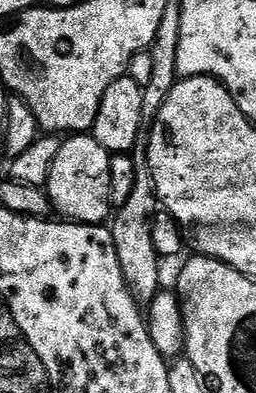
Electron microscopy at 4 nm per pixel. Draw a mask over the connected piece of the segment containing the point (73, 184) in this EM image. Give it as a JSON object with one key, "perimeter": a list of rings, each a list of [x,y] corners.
{"perimeter":[[[71,135],[60,144],[57,159],[53,163],[53,171],[49,171],[49,179],[45,186],[47,198],[51,200],[52,210],[60,218],[81,225],[103,225],[112,216],[111,184],[109,183],[109,167],[112,154],[97,143],[97,139],[90,135]]]}

